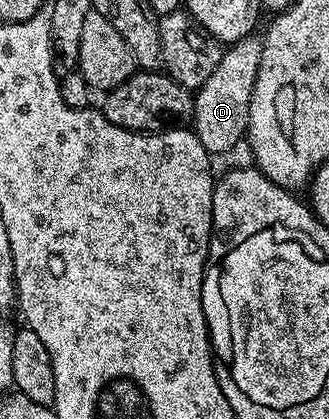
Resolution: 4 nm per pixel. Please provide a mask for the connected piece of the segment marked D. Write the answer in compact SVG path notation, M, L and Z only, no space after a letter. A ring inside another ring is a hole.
M251 35L233 42L223 52L216 71L194 93L194 120L192 131L200 139L207 153L226 153L246 137L248 111L252 103L252 87L256 83L256 71L260 71L262 54L261 36Z

